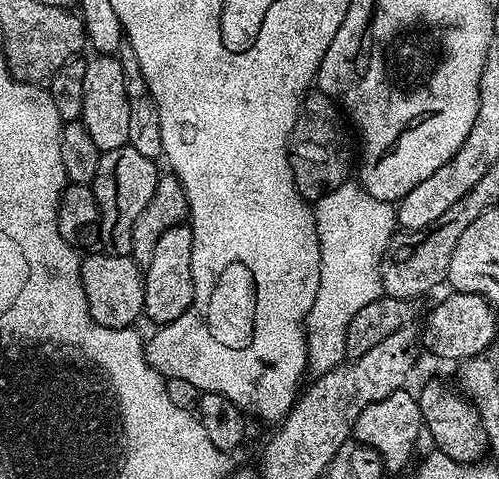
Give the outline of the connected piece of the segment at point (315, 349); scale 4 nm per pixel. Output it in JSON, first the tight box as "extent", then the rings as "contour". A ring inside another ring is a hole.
{"extent":[306,183,396,375],"contour":[[[347,183],[328,191],[313,202],[314,218],[320,239],[320,287],[306,316],[308,369],[321,375],[347,360],[346,336],[352,315],[382,292],[382,258],[391,248],[390,236],[396,230],[396,209],[389,201],[381,201],[358,183]]]}

